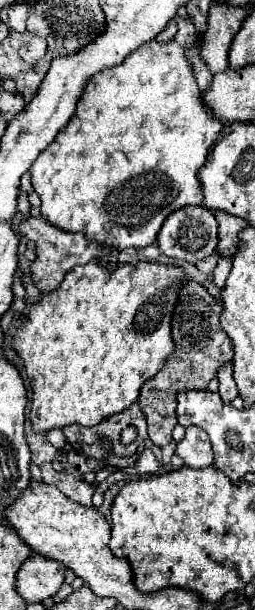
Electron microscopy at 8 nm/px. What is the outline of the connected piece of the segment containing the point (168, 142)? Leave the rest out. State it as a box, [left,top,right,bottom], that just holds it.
[29,19,223,249]

